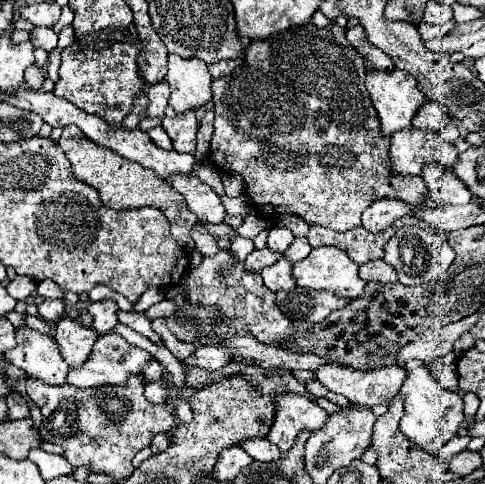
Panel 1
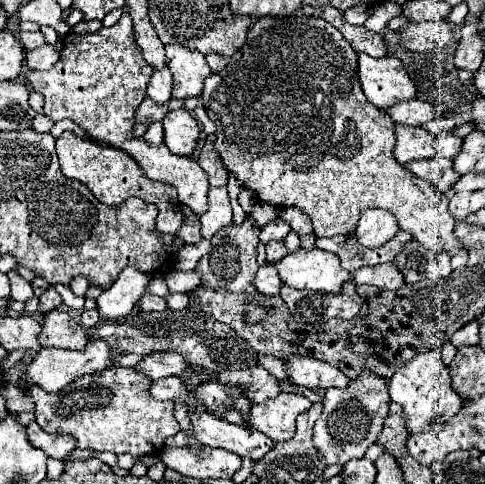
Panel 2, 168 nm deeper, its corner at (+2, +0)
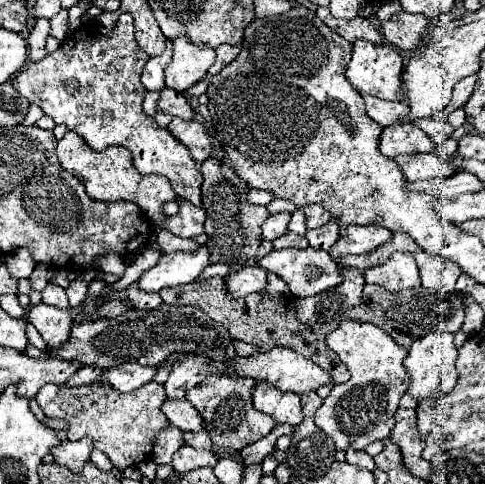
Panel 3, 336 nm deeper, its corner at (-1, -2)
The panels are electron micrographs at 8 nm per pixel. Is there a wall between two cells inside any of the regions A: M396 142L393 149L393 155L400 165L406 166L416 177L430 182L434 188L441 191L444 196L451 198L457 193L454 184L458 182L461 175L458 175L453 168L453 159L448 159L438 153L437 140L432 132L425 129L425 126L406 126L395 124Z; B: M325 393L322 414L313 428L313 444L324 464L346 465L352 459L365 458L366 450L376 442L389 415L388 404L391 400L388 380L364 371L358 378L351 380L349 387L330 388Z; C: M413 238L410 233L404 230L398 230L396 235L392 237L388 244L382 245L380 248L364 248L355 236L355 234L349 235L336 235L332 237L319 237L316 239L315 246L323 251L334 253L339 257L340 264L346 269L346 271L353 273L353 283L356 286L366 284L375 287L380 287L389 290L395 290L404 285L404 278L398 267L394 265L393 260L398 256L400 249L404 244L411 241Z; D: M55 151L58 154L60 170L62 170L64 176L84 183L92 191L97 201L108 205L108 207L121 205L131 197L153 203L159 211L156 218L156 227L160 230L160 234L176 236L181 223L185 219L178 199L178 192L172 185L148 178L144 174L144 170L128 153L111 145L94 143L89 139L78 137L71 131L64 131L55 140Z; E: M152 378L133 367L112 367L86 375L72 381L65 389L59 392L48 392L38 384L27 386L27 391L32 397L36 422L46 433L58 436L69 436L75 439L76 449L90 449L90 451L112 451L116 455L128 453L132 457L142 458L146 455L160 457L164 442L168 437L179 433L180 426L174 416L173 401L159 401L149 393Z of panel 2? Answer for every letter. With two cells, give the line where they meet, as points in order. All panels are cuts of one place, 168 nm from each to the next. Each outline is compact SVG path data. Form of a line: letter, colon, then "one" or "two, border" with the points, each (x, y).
A: two, border (438, 153), (430, 158), (412, 160), (406, 165)
B: one
C: two, border (392, 262), (387, 261), (362, 266), (352, 272)
D: one
E: one

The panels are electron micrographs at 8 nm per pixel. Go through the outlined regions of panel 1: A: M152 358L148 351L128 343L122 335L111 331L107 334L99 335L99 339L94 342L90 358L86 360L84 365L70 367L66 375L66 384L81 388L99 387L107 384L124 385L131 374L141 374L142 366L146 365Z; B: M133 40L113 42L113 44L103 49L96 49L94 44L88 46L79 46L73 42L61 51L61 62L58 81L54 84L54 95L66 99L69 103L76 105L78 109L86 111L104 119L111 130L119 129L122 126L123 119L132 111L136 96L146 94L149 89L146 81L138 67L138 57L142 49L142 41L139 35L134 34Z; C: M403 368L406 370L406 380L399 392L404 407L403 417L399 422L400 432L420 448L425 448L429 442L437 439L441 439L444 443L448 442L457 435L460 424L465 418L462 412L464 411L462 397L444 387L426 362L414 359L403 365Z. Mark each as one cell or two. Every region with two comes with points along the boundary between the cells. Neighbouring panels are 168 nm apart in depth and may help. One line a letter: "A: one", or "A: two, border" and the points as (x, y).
A: one
B: one
C: one

